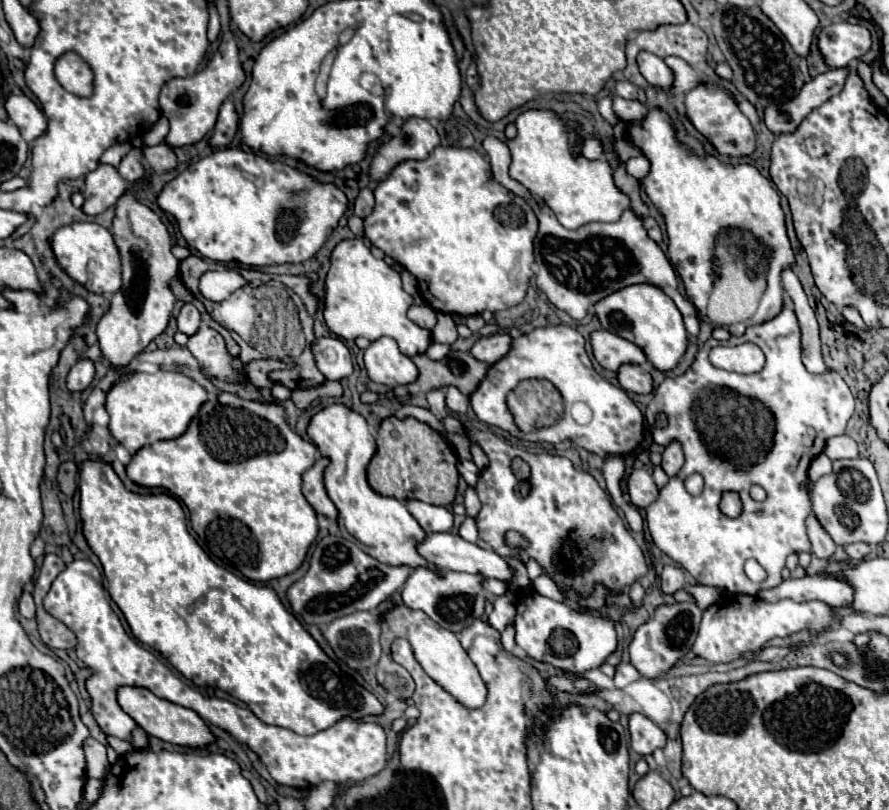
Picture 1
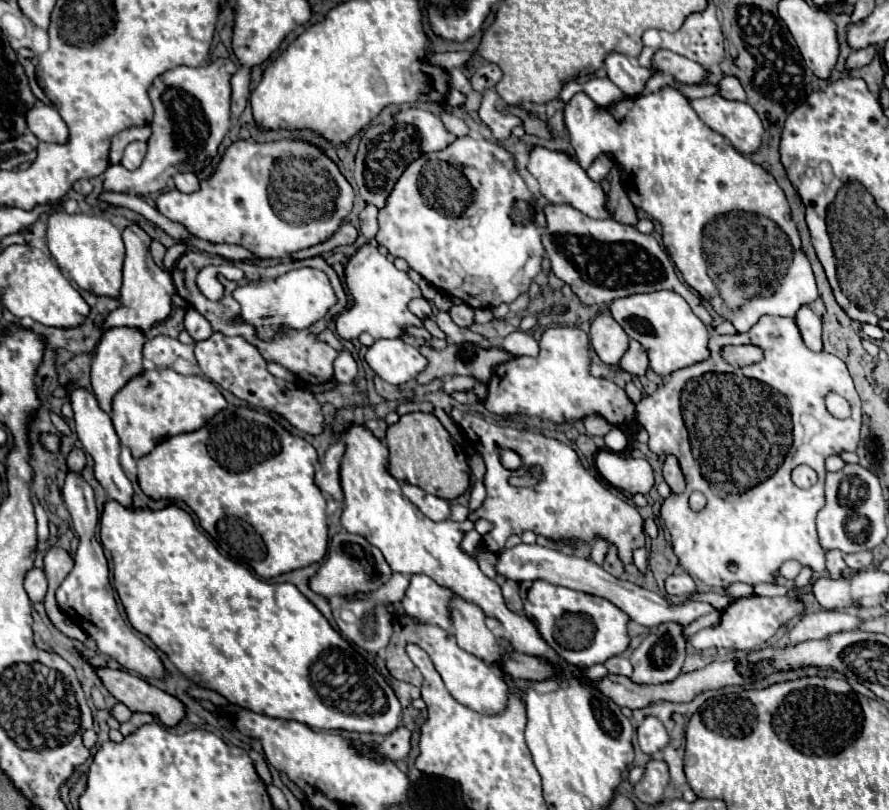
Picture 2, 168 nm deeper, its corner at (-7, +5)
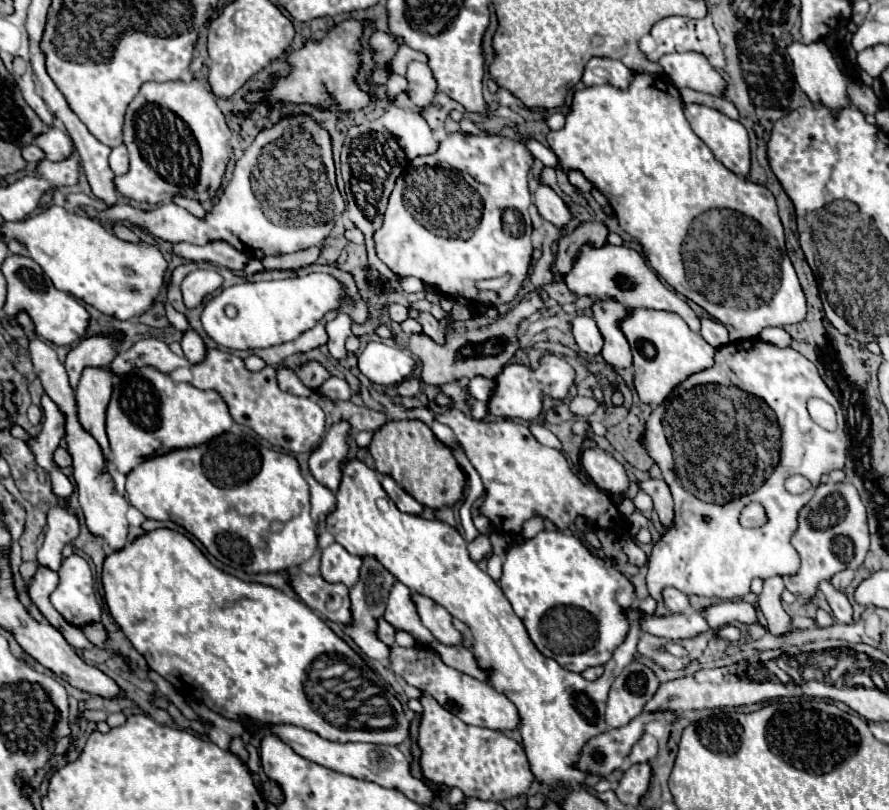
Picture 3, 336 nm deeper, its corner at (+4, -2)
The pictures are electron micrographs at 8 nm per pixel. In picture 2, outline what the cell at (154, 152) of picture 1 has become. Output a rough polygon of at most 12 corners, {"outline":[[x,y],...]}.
{"outline":[[191,171],[175,173],[177,189],[191,193],[199,189],[199,179]]}

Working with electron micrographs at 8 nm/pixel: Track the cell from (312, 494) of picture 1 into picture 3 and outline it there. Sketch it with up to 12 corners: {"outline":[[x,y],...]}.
{"outline":[[346,420],[332,424],[310,454],[312,476],[338,490],[348,454]]}

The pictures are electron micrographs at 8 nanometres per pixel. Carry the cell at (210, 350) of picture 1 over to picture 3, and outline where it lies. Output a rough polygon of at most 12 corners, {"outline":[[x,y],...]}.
{"outline":[[218,348],[192,366],[242,426],[286,452],[324,436],[314,398],[282,392],[276,370],[250,372]]}

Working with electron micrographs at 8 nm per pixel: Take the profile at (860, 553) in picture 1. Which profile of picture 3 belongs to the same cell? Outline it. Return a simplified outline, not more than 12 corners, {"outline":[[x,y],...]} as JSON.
{"outline":[[842,570],[830,578],[836,590],[844,588],[852,582],[854,572]]}

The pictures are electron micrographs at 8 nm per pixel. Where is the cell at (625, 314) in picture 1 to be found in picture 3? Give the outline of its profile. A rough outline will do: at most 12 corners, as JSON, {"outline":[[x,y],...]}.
{"outline":[[636,308],[620,324],[634,388],[662,404],[714,364],[678,314]]}

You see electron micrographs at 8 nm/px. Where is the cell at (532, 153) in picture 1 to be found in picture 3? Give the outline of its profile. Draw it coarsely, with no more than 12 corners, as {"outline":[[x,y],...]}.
{"outline":[[540,184],[534,204],[560,230],[572,218],[568,204]]}

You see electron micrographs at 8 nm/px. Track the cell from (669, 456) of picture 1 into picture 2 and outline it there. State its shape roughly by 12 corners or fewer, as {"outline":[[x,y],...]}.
{"outline":[[675,455],[665,459],[663,477],[673,493],[685,491]]}

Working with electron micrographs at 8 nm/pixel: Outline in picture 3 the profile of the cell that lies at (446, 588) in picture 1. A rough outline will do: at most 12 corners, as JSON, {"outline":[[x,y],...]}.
{"outline":[[396,582],[386,602],[384,620],[412,632],[422,644],[434,642],[422,626],[410,590]]}

